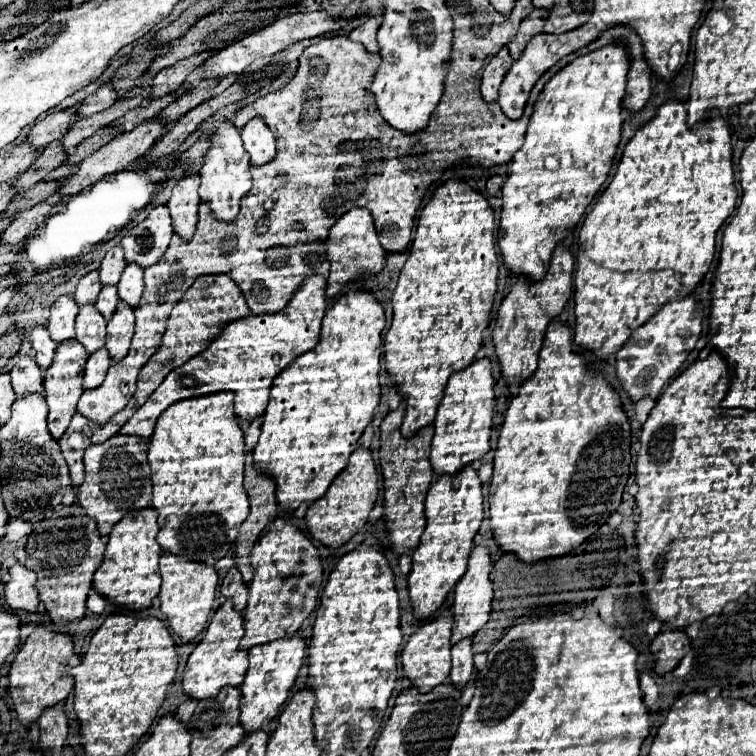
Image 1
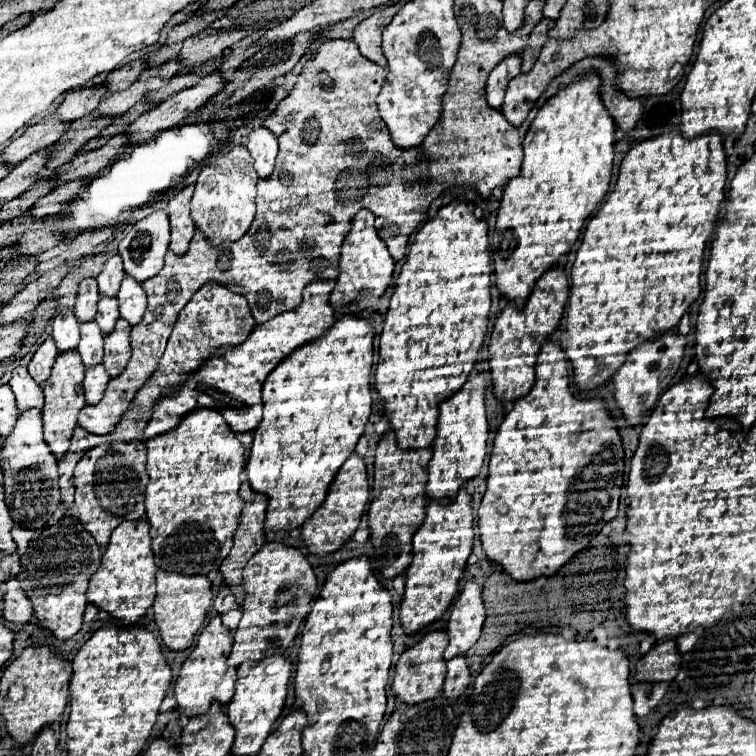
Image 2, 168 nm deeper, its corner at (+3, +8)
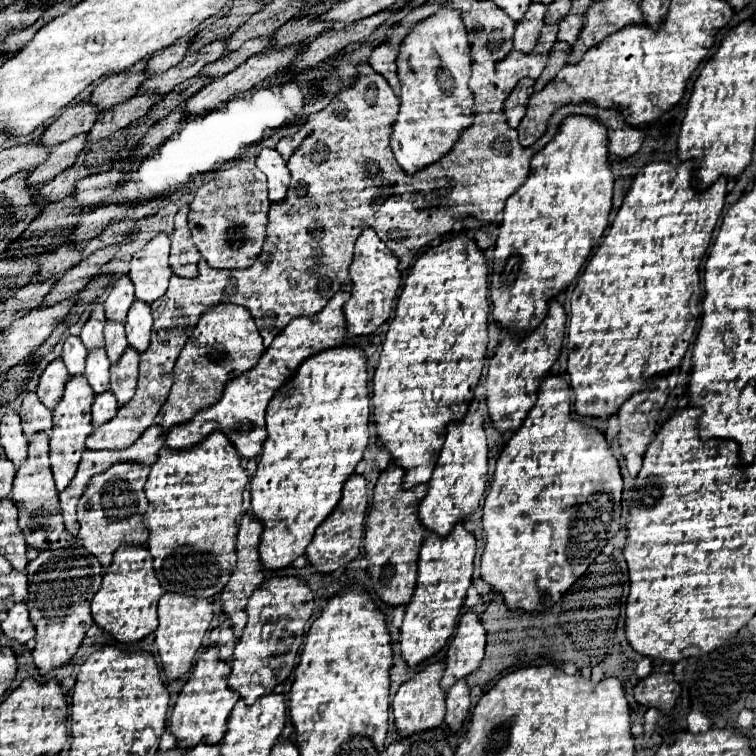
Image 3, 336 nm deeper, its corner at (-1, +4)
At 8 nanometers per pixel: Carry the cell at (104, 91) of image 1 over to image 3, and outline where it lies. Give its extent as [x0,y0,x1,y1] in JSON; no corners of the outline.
[147,42,189,76]

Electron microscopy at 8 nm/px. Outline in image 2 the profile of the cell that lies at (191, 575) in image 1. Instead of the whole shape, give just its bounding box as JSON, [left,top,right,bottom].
[153,570,213,650]

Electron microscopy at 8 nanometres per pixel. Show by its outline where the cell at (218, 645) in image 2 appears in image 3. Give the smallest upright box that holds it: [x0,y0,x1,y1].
[169,648,239,748]

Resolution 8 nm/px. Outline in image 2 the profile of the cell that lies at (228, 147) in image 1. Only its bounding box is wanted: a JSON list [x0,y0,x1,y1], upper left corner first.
[191,144,257,246]

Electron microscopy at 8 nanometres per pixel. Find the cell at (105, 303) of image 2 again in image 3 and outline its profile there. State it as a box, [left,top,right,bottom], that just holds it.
[105,322,127,362]

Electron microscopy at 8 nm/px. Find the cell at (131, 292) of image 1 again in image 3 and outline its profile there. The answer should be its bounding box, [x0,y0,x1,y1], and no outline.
[125,300,153,352]

